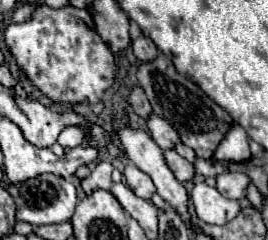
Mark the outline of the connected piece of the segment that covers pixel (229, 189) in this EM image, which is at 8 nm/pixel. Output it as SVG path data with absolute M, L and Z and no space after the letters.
M223 172L217 176L217 190L231 200L243 198L247 184L249 178L243 172Z

